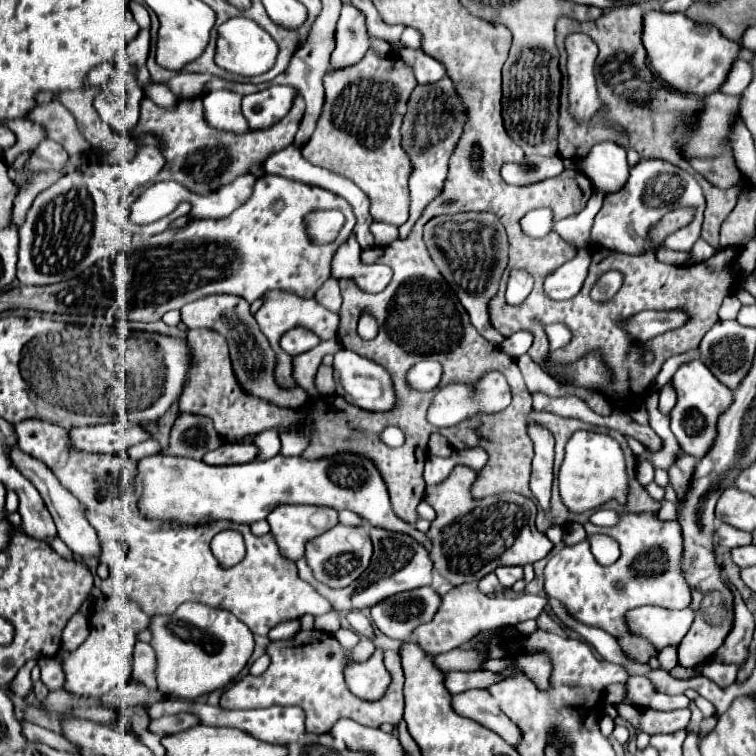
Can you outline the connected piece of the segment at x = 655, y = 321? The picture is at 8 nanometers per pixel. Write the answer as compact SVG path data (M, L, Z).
M646 310L646 312L632 316L628 322L624 322L624 330L636 344L644 344L658 334L664 334L668 330L682 326L684 322L688 322L688 316L682 310L670 310L670 312Z

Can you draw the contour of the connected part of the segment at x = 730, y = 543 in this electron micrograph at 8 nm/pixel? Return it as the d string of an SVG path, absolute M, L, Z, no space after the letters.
M720 524L716 528L716 540L718 540L718 550L720 552L728 552L730 548L750 544L752 542L752 536L748 532L742 532L738 528L732 528L728 524Z

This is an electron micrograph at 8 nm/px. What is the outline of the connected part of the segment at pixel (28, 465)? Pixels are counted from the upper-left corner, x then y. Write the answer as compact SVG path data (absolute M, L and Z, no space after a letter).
M12 446L12 452L10 452L10 458L12 458L12 464L36 486L36 490L40 492L40 496L44 498L44 504L48 506L52 518L54 518L54 524L58 528L58 536L60 540L74 552L76 558L80 560L88 560L88 558L98 558L102 548L100 548L100 538L96 534L96 530L90 526L90 522L86 520L86 516L80 512L80 502L76 496L72 496L68 490L64 490L64 486L60 486L58 478L52 476L52 472L44 466L44 462L36 462L36 458L32 458L32 454L24 454L20 450L20 446Z

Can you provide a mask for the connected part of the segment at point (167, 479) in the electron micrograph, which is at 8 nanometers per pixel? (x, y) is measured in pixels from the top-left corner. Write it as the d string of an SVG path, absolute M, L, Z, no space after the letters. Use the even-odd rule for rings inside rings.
M154 454L138 460L138 478L140 490L136 508L148 520L180 522L182 526L212 520L252 524L264 520L278 504L316 504L334 510L352 510L370 526L412 534L426 550L432 548L424 532L418 532L394 514L386 484L372 462L354 454L338 454L322 460L274 456L264 462L236 466L210 466L202 460ZM276 498L286 500L276 502Z

